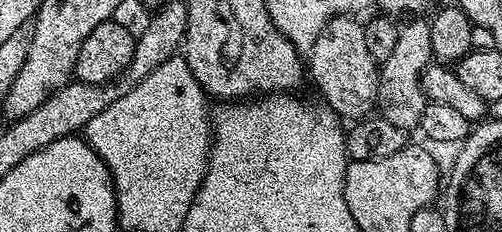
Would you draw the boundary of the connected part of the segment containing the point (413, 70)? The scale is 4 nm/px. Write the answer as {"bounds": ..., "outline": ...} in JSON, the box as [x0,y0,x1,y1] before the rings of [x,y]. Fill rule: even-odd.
{"bounds":[377,20,432,131],"outline":[[[425,20],[410,21],[399,28],[398,38],[392,53],[381,62],[378,75],[377,112],[392,127],[407,131],[418,129],[420,119],[424,115],[424,107],[428,103],[426,93],[422,89],[422,73],[432,63],[432,39],[430,26]]]}

